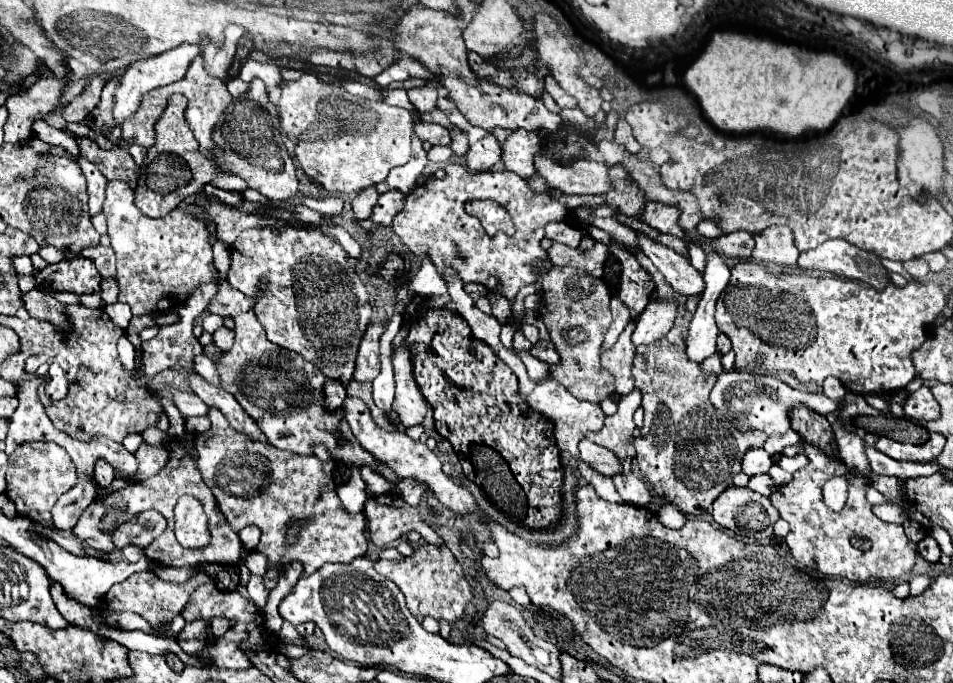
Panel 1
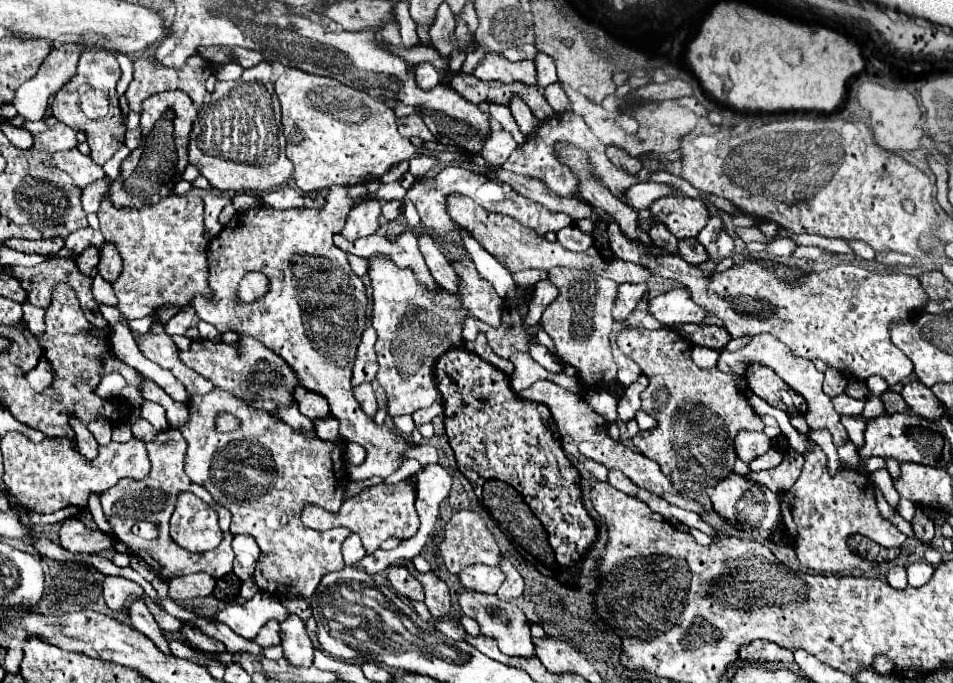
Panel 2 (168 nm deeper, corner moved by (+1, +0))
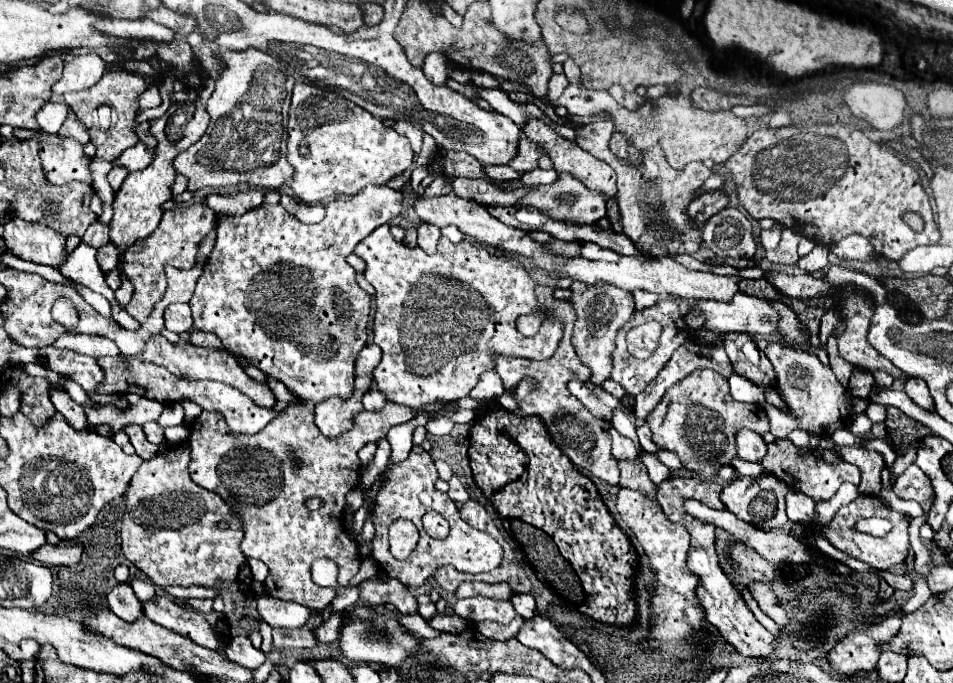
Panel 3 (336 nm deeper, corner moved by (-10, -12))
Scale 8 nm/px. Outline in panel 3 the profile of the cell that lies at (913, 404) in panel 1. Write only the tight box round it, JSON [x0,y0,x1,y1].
[904,378,934,412]

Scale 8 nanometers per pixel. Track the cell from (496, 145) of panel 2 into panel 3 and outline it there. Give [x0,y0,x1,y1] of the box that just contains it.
[508,138,544,172]

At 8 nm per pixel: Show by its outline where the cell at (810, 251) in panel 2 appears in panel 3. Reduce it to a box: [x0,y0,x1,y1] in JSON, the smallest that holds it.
[798,244,830,274]

